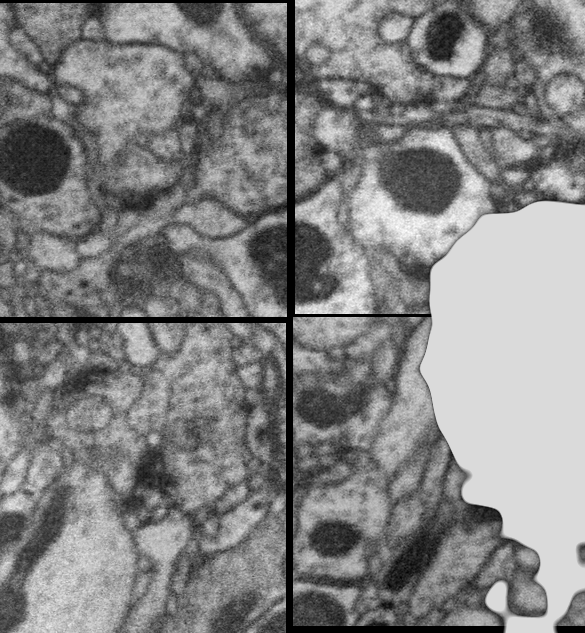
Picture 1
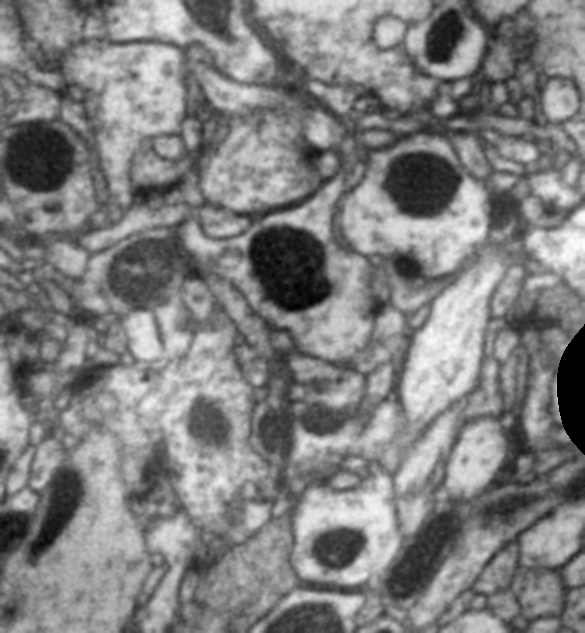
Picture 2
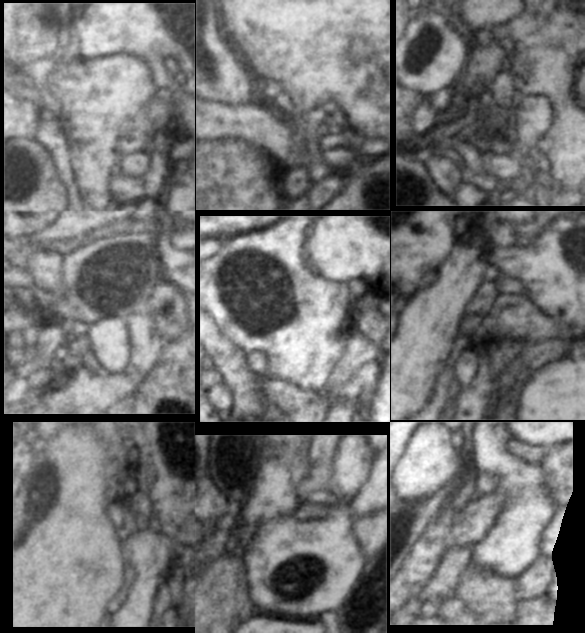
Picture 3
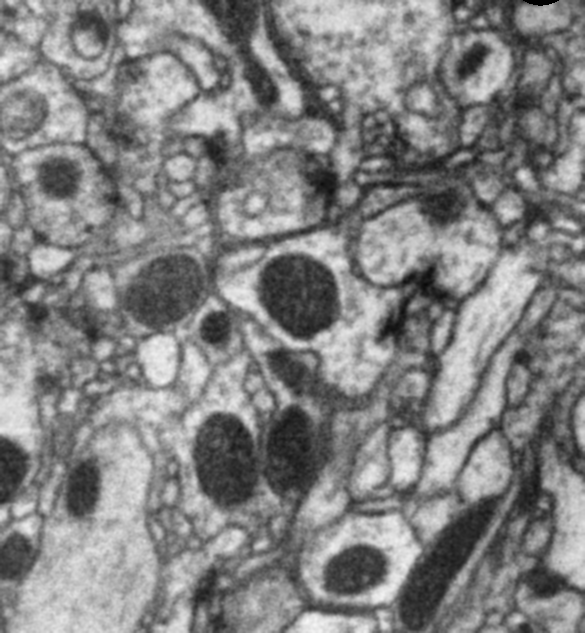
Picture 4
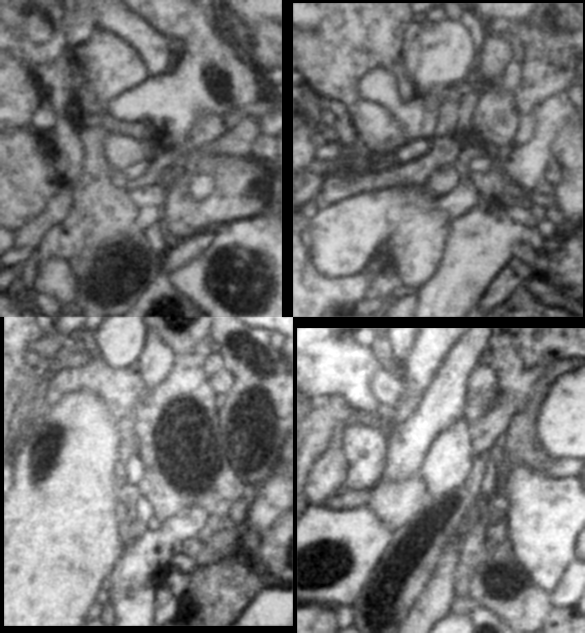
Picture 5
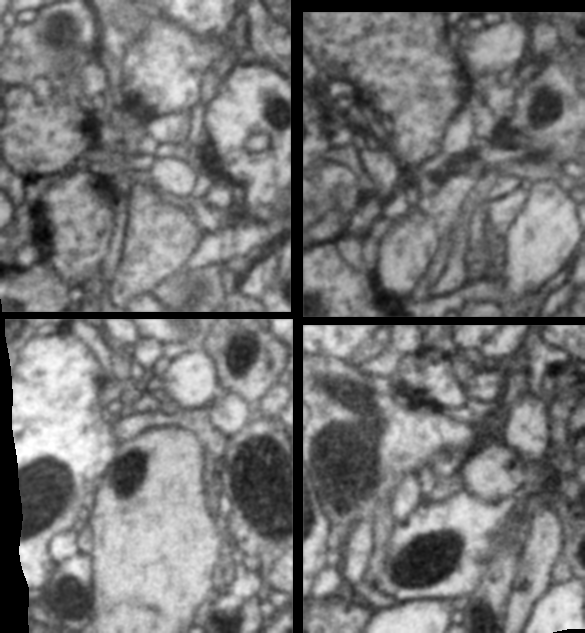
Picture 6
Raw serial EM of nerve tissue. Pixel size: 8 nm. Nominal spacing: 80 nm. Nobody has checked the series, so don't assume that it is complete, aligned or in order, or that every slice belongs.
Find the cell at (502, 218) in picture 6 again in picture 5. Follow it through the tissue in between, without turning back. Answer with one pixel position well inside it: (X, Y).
(466, 195)

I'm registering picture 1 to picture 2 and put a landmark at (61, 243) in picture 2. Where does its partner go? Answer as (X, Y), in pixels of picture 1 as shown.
(55, 246)

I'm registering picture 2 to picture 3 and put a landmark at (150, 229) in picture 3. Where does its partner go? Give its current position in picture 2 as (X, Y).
(179, 224)

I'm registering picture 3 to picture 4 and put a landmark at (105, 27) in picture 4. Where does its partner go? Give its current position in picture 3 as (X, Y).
(56, 26)

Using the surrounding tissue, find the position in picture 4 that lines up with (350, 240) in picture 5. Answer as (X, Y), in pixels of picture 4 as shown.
(393, 252)

